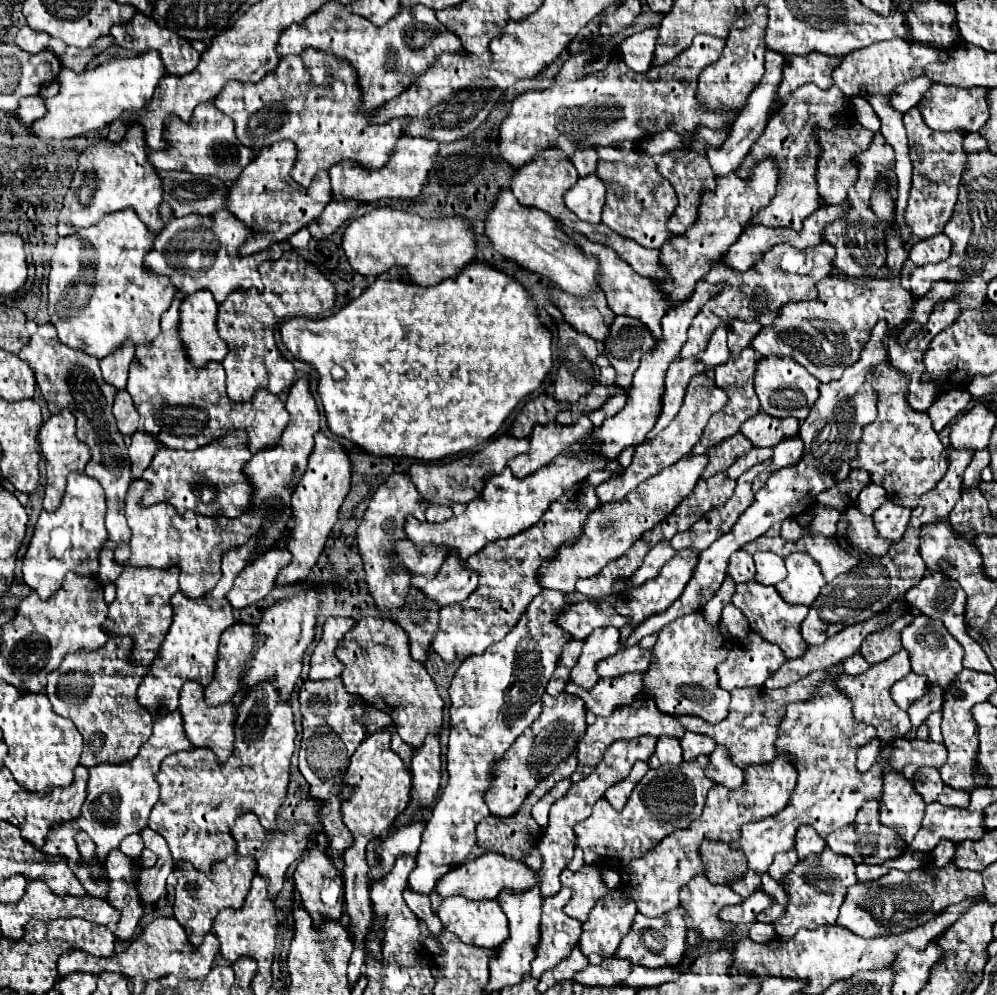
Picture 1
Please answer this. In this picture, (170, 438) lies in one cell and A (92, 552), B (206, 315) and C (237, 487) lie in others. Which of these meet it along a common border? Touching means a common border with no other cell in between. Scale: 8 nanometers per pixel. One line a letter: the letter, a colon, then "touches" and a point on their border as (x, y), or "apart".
A: apart
B: touches (184, 344)
C: touches (214, 440)

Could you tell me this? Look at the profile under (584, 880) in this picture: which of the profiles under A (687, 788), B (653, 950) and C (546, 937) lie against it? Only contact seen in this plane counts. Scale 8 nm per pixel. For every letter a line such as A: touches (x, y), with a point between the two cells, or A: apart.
A: touches (594, 865)
B: apart
C: touches (567, 902)

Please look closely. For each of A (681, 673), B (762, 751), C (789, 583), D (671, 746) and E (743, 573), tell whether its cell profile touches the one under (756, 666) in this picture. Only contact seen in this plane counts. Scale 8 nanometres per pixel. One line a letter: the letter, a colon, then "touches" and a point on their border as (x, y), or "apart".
A: touches (717, 672)
B: touches (747, 687)
C: apart
D: apart
E: apart

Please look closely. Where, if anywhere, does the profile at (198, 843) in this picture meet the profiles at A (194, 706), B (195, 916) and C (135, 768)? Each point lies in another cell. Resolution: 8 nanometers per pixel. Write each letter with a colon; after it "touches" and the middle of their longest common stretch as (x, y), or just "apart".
A: touches (233, 743)
B: touches (219, 861)
C: touches (158, 784)

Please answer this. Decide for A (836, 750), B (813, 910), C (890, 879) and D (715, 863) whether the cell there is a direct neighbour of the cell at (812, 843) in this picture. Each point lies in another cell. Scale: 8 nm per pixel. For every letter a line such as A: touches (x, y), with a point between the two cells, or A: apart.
A: touches (810, 827)
B: touches (812, 853)
C: apart
D: apart

